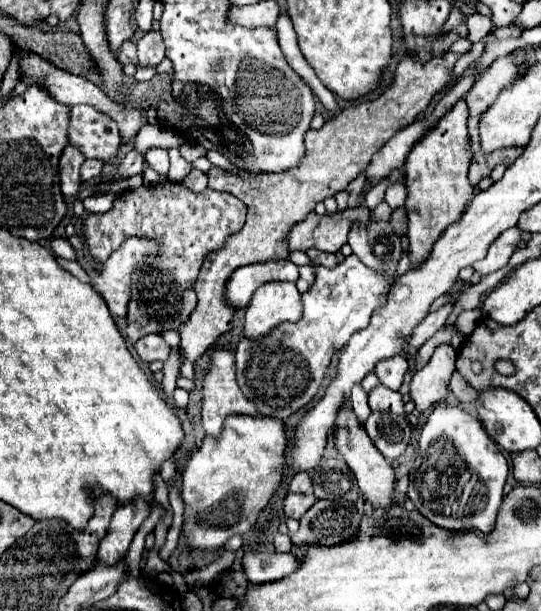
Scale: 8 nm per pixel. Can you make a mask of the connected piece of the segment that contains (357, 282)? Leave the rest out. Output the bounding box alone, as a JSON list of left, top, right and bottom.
[236,255,392,419]

